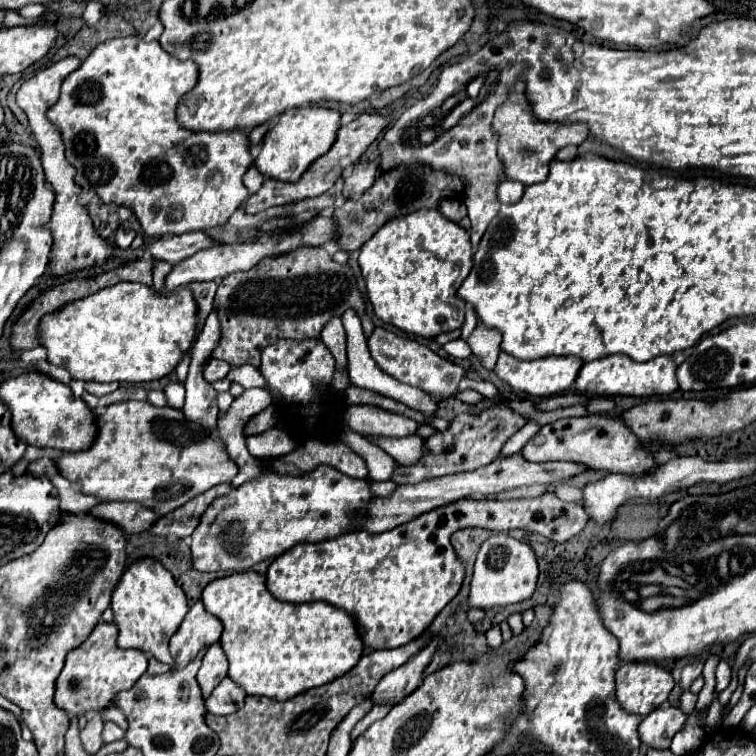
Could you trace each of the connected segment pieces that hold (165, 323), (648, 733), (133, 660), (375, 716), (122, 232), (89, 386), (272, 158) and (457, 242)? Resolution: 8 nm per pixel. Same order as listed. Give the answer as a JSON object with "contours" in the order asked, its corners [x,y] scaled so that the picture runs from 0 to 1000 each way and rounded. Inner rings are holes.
{"contours":[[[[155,374],[152,380],[139,380],[126,390],[118,390],[112,396],[91,401],[89,406],[67,417],[60,417],[52,433],[52,451],[62,462],[62,478],[67,483],[89,488],[97,501],[192,507],[213,501],[231,491],[258,448],[258,435],[261,401],[247,380],[226,390],[210,390],[200,380],[187,374]]],[[[872,935],[861,940],[845,959],[845,978],[856,988],[885,991],[888,978],[909,956],[909,946],[901,938]]],[[[128,824],[115,848],[89,866],[86,882],[75,898],[73,933],[91,948],[147,935],[152,919],[157,914],[173,911],[173,906],[194,888],[194,866],[181,858],[155,856],[155,840],[157,832],[149,824]]],[[[501,933],[501,935],[493,935],[470,962],[467,962],[467,967],[464,967],[464,983],[470,983],[470,978],[480,970],[480,967],[485,967],[485,962],[491,959],[491,956],[496,956],[496,954],[501,954],[501,951],[507,951],[509,946],[512,946],[512,940],[515,940],[517,935],[515,933]]],[[[157,300],[155,306],[152,306],[152,321],[155,321],[155,327],[160,327],[160,329],[171,329],[173,327],[173,319],[179,316],[179,306],[176,303],[165,303],[165,300]]],[[[112,507],[112,517],[126,525],[136,525],[142,520],[149,520],[155,512],[157,512],[157,507]]],[[[406,139],[377,147],[369,160],[353,173],[343,208],[337,210],[337,221],[358,237],[369,239],[393,239],[406,221],[430,205],[446,184],[446,173],[451,168],[451,149],[446,144]]],[[[554,276],[512,292],[478,327],[475,351],[504,425],[562,448],[612,433],[615,401],[604,393],[604,382],[626,353],[626,329],[620,308],[578,276]]]]}

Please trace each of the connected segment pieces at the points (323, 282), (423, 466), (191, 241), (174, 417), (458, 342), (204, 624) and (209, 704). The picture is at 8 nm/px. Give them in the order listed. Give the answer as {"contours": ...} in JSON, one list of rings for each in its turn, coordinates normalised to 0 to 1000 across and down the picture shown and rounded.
{"contours":[[[[398,327],[382,337],[348,343],[343,353],[327,361],[300,364],[287,382],[284,406],[290,409],[295,443],[282,464],[282,475],[295,475],[308,485],[321,480],[343,485],[348,459],[366,448],[422,448],[430,427],[451,419],[459,409],[470,409],[478,419],[483,448],[496,435],[483,414],[485,401],[464,353],[443,348],[438,337],[422,327]]],[[[657,533],[657,536],[636,544],[634,549],[607,546],[589,570],[578,570],[562,581],[562,586],[560,586],[562,602],[552,612],[525,615],[525,620],[517,628],[517,636],[525,642],[557,639],[557,636],[573,634],[573,631],[586,631],[586,628],[610,626],[610,623],[628,623],[649,610],[655,610],[657,602],[663,599],[665,589],[671,586],[671,581],[679,573],[684,573],[694,560],[697,560],[697,552],[676,544],[673,536],[668,536],[668,533]]],[[[250,306],[242,311],[229,311],[229,313],[216,313],[202,319],[194,332],[200,337],[200,343],[208,345],[221,345],[221,348],[237,348],[247,340],[253,340],[255,335],[274,329],[274,327],[284,327],[287,319],[276,316],[271,308],[266,306]]],[[[160,530],[149,533],[131,549],[131,575],[126,586],[107,599],[81,599],[75,604],[75,618],[97,642],[102,642],[112,655],[126,655],[136,663],[181,663],[202,676],[218,681],[229,673],[250,665],[274,647],[303,639],[316,623],[313,615],[300,602],[295,581],[290,581],[287,567],[274,570],[261,560],[253,560],[239,541],[205,538],[194,530]]],[[[602,448],[602,451],[591,454],[591,456],[589,456],[589,464],[591,464],[594,470],[599,470],[599,472],[607,472],[607,475],[623,472],[623,462],[620,462],[620,456],[618,456],[612,448]]],[[[261,795],[250,806],[239,829],[224,848],[224,858],[231,872],[231,880],[237,880],[231,885],[242,885],[245,880],[250,880],[258,872],[258,866],[269,856],[276,856],[284,848],[290,848],[292,835],[295,835],[295,824],[287,816],[282,816],[279,811],[274,811],[269,798]]],[[[298,898],[276,922],[271,922],[271,935],[284,946],[303,946],[316,940],[324,930],[324,914],[306,898]]]]}

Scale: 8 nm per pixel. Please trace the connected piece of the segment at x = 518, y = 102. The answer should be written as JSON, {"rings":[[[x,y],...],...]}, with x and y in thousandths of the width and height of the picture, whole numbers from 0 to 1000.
{"rings":[[[687,102],[684,110],[673,118],[673,128],[665,139],[657,142],[649,171],[657,179],[657,205],[665,216],[665,229],[676,239],[687,239],[694,247],[716,242],[726,231],[726,216],[734,202],[753,189],[771,189],[779,181],[774,163],[724,163],[705,152],[702,139],[694,128],[694,107]]]}

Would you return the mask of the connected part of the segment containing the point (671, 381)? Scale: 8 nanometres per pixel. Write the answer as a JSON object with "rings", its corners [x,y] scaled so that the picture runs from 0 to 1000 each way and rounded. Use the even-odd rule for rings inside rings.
{"rings":[[[806,470],[798,475],[787,475],[782,480],[774,480],[769,485],[761,504],[761,517],[782,520],[782,522],[835,522],[835,525],[885,522],[898,515],[893,491],[896,491],[896,480],[885,470],[866,472],[856,480],[843,480],[827,470]]]}

